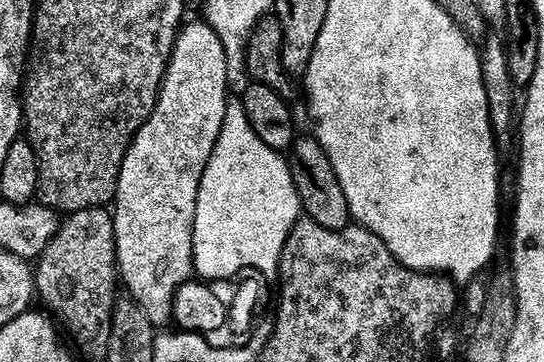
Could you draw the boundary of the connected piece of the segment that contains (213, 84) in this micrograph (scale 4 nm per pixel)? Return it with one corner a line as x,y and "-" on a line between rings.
204,20
181,25
172,48
172,59
160,85
154,112
136,133
124,157
114,199
114,232
118,278
127,293
150,316
153,326
160,328
174,318
172,305
182,283
193,277
192,233
194,212
198,208
198,188
206,164
218,144
222,124
226,120
226,104
230,93
226,80
226,51
214,28

